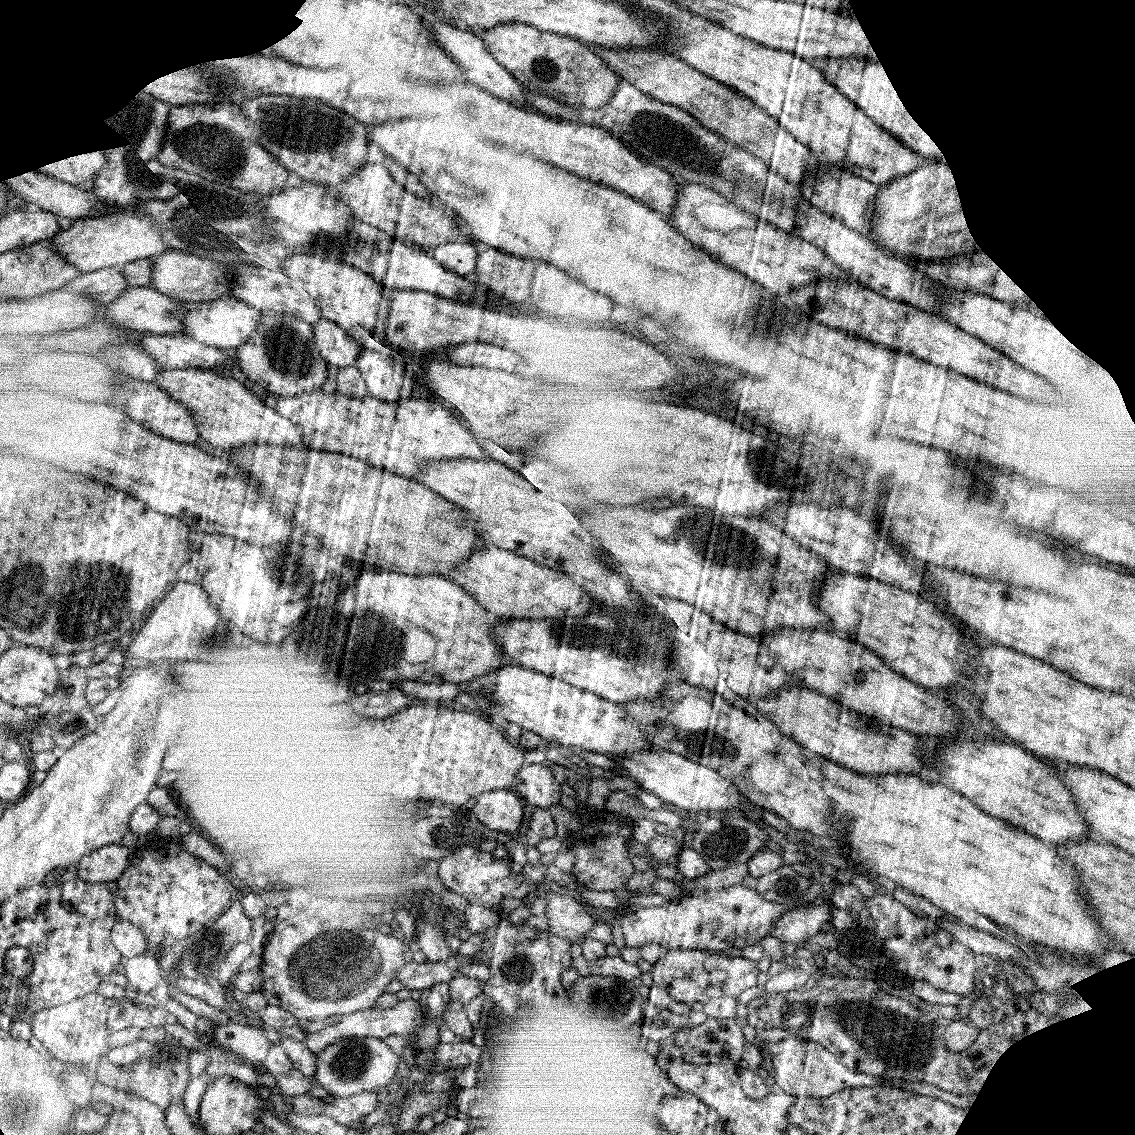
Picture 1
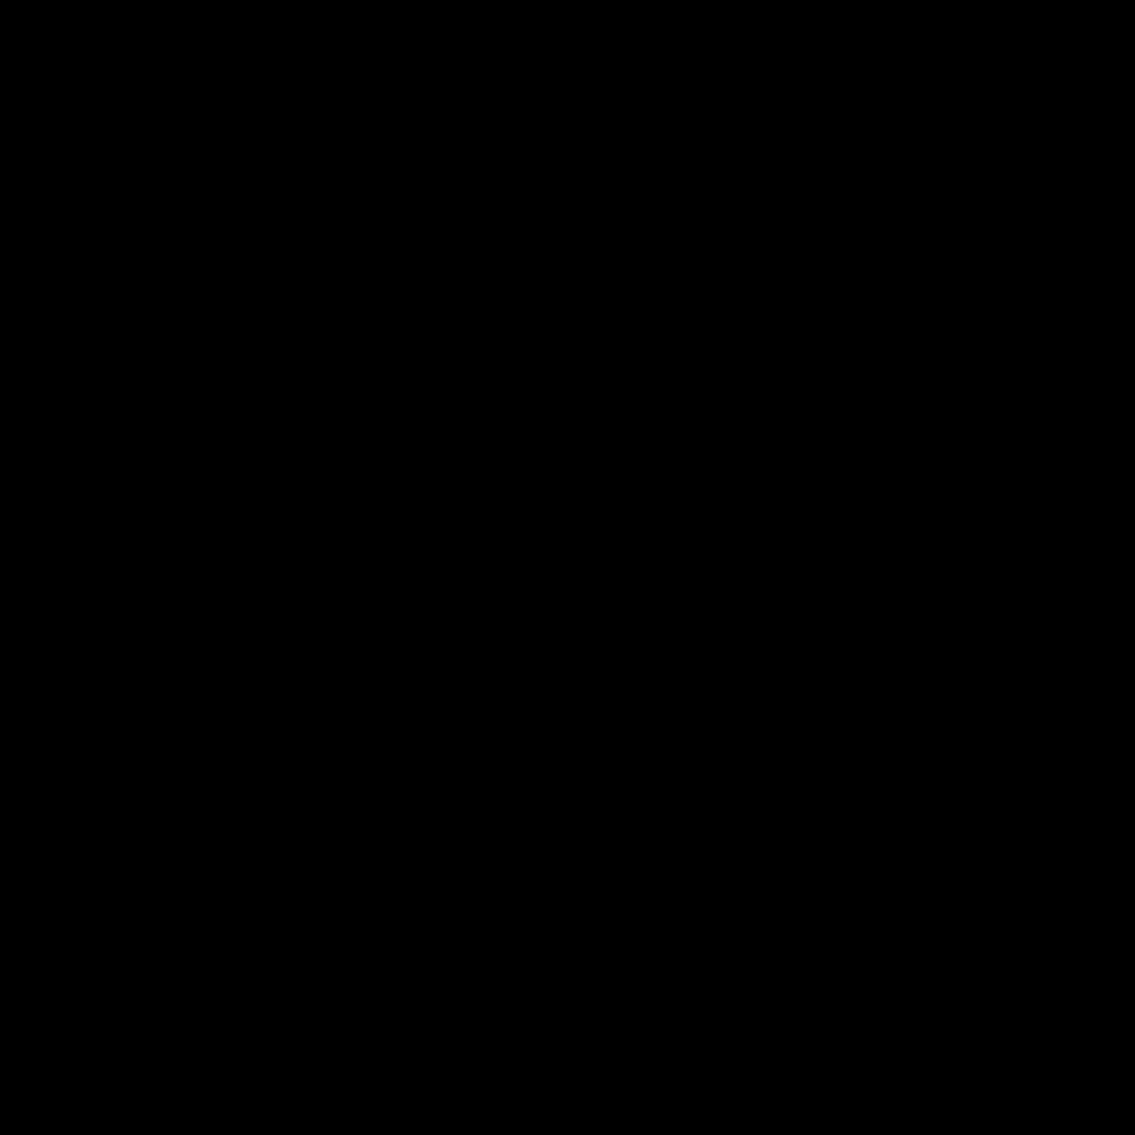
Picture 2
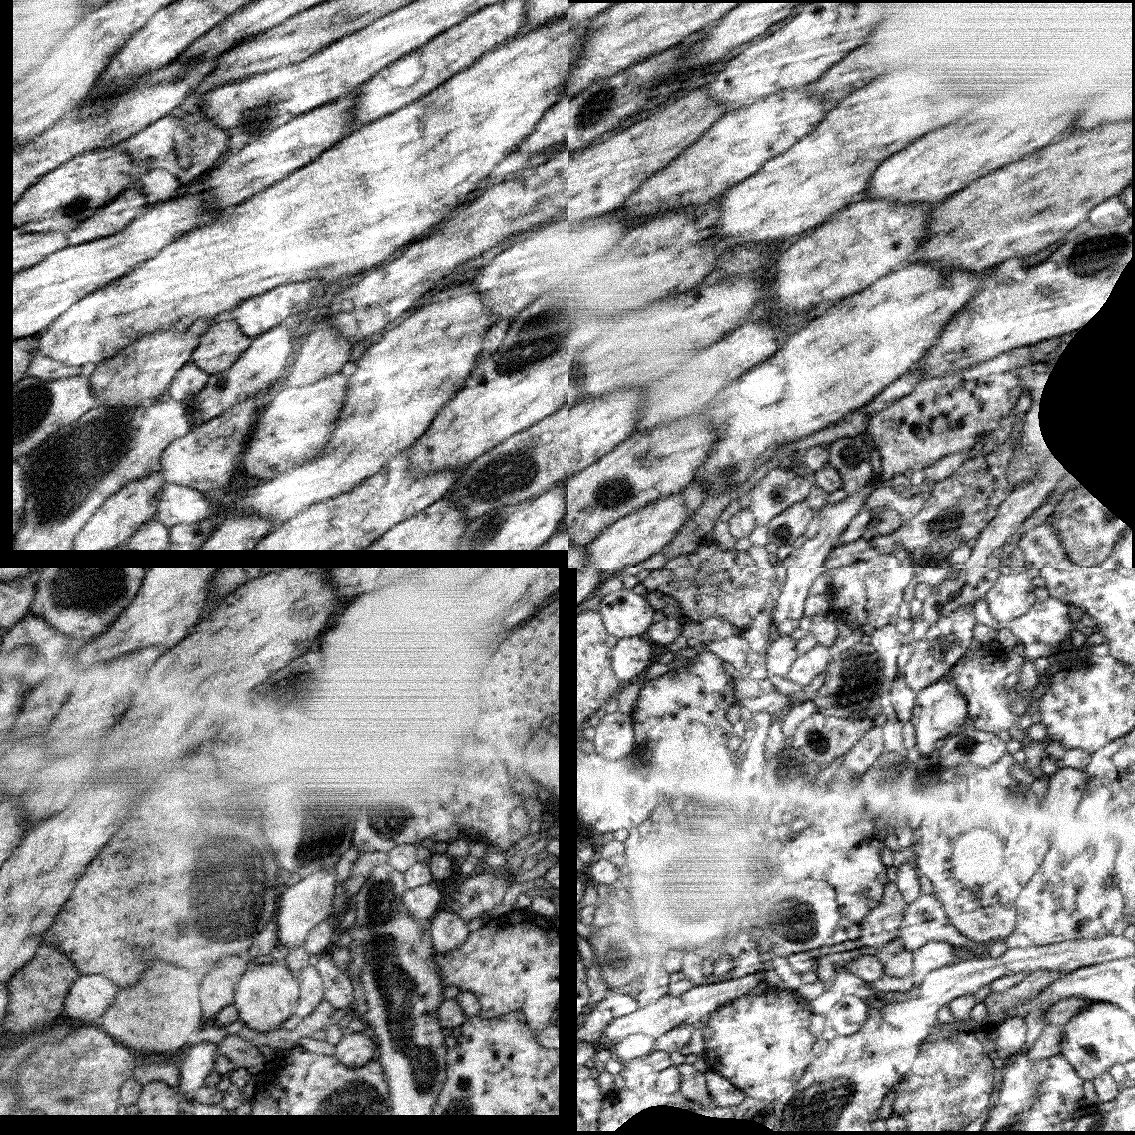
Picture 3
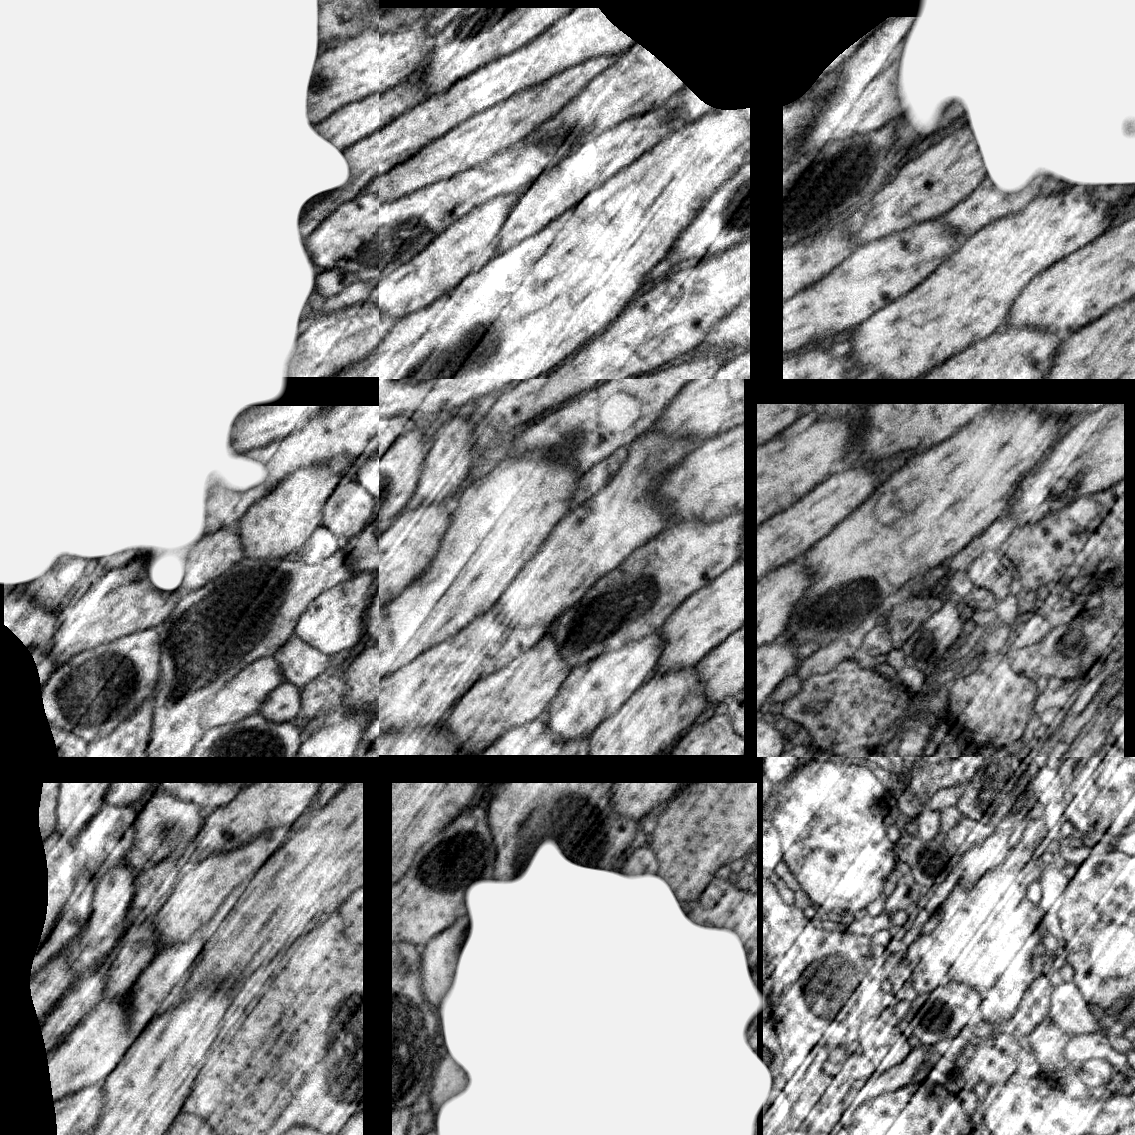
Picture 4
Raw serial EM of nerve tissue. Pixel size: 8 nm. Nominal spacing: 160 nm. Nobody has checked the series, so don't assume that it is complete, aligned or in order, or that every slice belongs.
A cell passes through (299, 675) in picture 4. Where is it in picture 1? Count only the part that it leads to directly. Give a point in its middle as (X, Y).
(386, 380)

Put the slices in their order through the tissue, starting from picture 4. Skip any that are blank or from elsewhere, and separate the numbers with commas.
4, 3, 1

